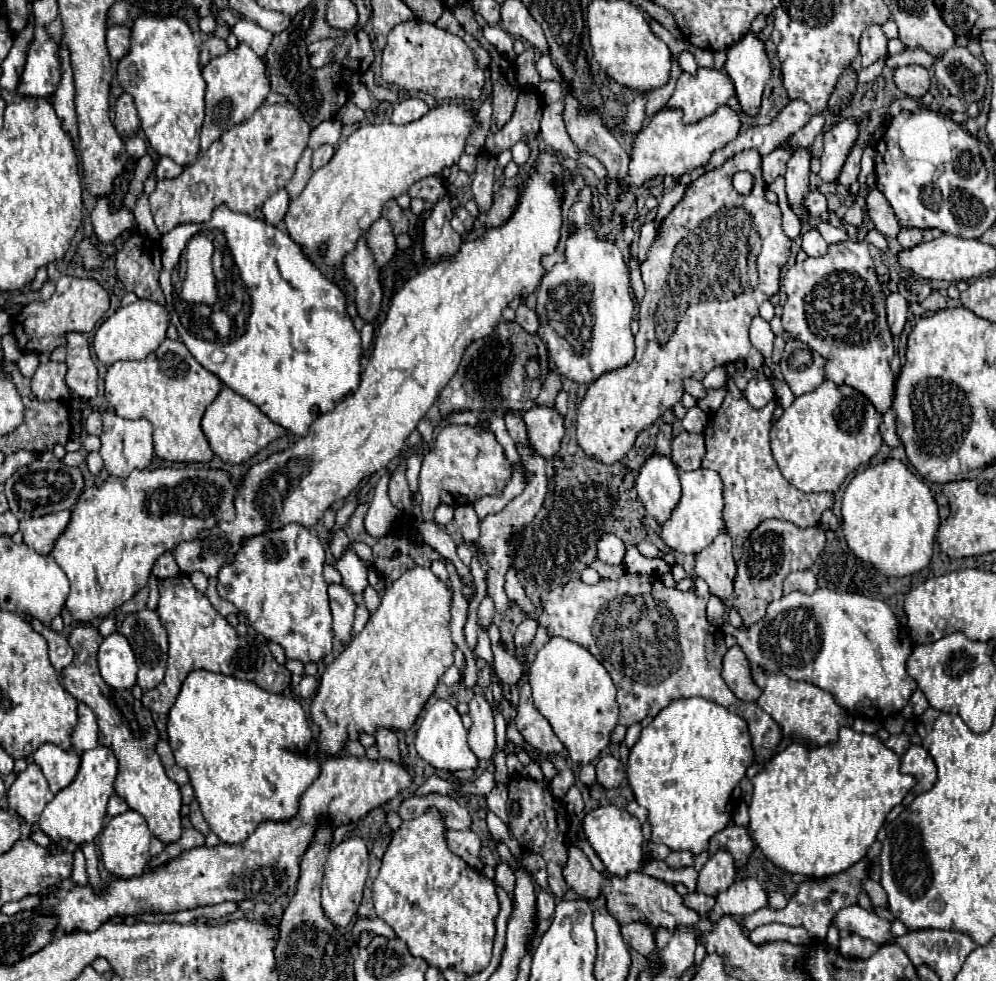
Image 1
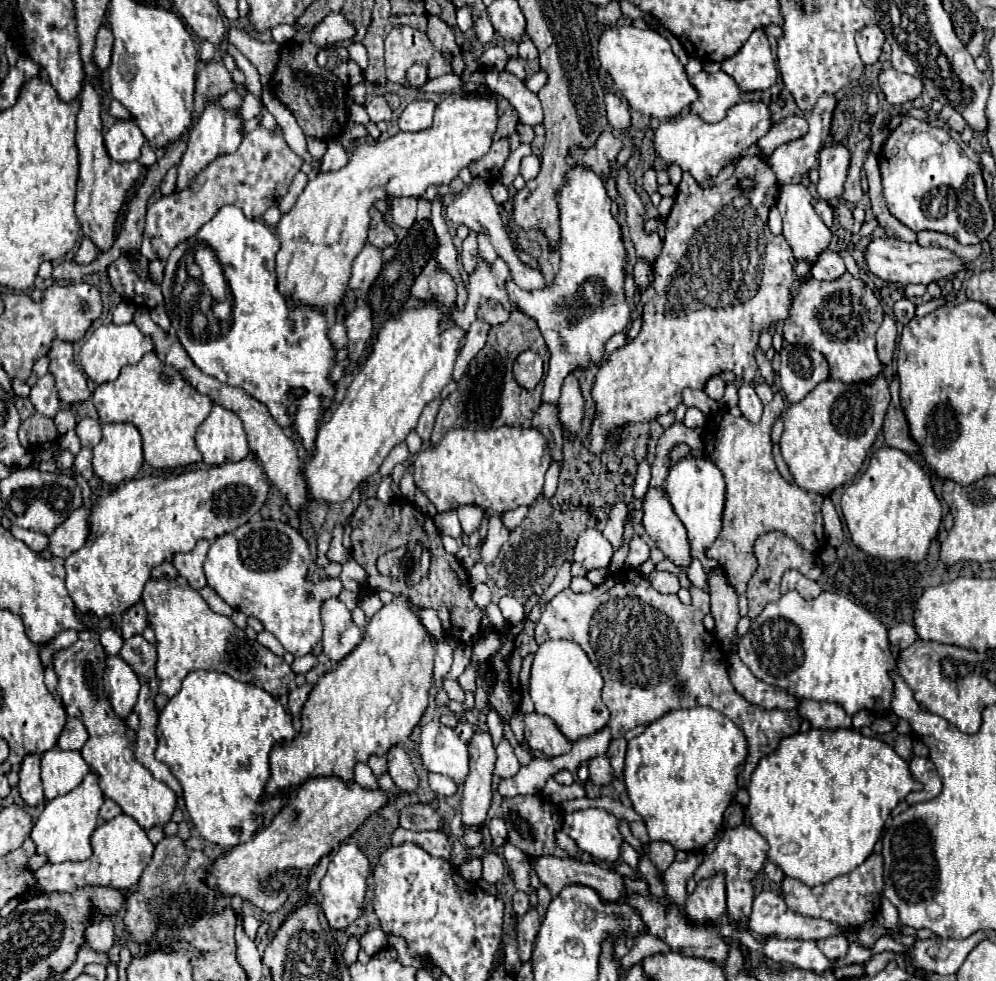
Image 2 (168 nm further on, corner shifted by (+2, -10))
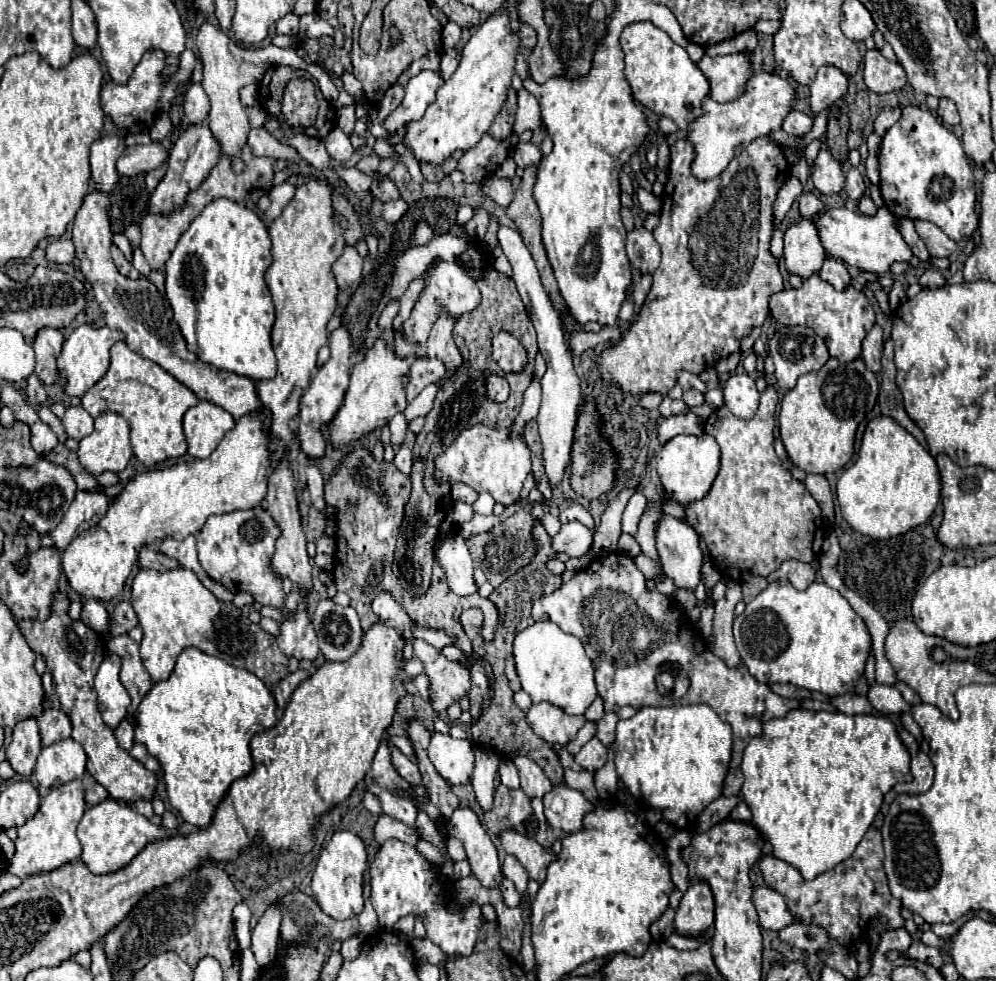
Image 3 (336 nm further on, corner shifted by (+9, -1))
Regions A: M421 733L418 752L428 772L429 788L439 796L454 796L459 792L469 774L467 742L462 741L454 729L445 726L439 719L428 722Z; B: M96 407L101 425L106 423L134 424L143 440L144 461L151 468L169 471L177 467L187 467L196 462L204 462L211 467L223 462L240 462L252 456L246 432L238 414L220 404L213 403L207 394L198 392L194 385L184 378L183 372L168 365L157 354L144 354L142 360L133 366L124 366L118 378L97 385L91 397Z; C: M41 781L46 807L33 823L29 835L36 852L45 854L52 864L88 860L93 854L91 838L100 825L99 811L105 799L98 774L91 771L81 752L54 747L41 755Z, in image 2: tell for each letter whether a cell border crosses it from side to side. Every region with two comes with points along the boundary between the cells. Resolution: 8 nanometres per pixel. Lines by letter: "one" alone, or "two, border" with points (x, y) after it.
A: two, border (428, 773), (435, 772), (447, 775), (460, 787)
B: two, border (213, 403), (207, 416), (197, 426), (194, 435), (195, 446), (201, 453), (203, 461)
C: two, border (91, 771), (70, 791), (45, 801)

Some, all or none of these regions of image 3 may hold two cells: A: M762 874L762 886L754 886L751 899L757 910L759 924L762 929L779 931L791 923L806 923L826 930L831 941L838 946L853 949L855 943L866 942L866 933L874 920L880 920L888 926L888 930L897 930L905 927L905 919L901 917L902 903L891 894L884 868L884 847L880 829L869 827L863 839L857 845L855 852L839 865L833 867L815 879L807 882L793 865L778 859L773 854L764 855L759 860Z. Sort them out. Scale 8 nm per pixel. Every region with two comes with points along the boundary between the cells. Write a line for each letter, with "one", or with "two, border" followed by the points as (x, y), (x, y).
A: two, border (764, 884), (776, 890), (782, 896), (786, 908), (797, 921)

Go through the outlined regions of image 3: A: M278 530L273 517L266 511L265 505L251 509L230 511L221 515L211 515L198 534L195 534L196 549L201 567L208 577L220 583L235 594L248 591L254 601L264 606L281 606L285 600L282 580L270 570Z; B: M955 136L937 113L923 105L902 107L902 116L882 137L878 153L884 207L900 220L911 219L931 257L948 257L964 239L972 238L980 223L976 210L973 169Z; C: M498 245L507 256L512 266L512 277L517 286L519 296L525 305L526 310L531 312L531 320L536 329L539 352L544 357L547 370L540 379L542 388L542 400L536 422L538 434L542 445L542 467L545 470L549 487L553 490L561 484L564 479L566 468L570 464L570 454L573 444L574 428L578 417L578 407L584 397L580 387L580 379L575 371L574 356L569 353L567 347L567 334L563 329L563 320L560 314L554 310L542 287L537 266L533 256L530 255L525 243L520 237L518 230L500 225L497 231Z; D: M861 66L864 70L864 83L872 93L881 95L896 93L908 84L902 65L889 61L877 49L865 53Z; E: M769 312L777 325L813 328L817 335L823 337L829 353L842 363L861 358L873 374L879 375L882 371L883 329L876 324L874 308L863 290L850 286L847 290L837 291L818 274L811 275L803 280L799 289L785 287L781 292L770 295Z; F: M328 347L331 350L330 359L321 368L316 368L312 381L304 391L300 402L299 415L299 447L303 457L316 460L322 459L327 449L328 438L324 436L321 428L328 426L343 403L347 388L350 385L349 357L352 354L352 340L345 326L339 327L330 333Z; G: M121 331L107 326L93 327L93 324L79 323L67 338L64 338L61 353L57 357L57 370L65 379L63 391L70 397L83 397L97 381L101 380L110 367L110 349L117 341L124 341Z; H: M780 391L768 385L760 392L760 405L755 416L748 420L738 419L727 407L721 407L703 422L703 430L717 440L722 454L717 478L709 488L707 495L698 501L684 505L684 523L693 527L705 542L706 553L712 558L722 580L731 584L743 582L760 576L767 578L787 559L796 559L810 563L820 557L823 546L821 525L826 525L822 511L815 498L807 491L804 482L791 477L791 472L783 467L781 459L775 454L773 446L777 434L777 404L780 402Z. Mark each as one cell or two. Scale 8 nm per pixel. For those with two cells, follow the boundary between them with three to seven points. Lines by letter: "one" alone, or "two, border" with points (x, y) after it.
A: one
B: two, border (913, 221), (916, 219), (930, 220), (957, 243)
C: one
D: one
E: two, border (876, 324), (862, 339), (860, 357)
F: one
G: one
H: one

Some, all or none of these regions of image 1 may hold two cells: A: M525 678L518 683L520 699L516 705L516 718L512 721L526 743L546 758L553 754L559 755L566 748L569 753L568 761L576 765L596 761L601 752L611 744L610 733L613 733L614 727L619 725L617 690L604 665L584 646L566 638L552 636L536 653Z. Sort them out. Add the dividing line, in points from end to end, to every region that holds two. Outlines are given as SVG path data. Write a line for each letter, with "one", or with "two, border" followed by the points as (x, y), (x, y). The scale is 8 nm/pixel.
A: two, border (525, 679), (529, 683), (531, 698), (535, 707), (543, 715), (559, 741), (565, 747)

